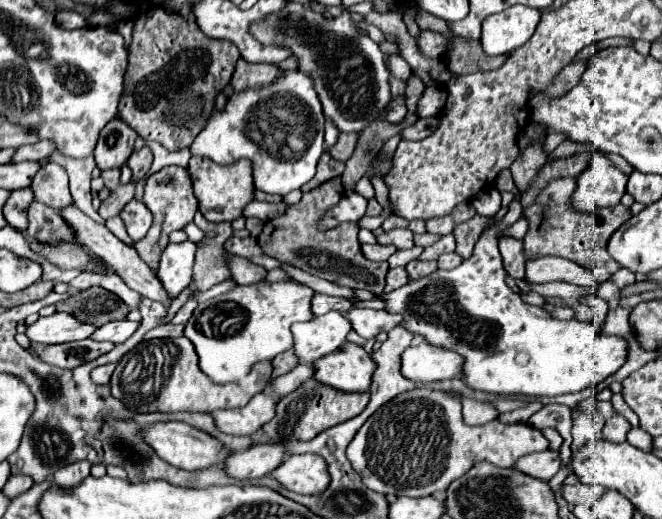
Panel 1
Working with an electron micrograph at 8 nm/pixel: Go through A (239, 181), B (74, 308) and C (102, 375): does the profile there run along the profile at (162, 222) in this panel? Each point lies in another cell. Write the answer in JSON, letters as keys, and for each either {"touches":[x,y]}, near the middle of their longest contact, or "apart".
{"A":{"touches":[192,187]},"B":"apart","C":"apart"}

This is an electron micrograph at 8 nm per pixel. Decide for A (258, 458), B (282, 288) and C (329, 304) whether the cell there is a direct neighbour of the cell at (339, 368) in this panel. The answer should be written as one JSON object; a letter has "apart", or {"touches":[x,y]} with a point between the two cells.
{"A":"apart","B":"apart","C":"apart"}

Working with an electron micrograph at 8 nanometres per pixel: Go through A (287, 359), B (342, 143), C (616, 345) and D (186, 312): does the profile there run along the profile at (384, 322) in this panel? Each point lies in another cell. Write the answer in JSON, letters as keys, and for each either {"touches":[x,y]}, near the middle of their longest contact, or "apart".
{"A":"apart","B":"apart","C":{"touches":[396,313]},"D":"apart"}

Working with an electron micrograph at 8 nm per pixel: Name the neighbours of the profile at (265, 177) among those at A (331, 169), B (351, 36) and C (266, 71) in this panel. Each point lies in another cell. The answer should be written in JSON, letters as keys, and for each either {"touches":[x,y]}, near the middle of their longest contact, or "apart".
{"A":{"touches":[315,171]},"B":{"touches":[314,89]},"C":{"touches":[261,87]}}

